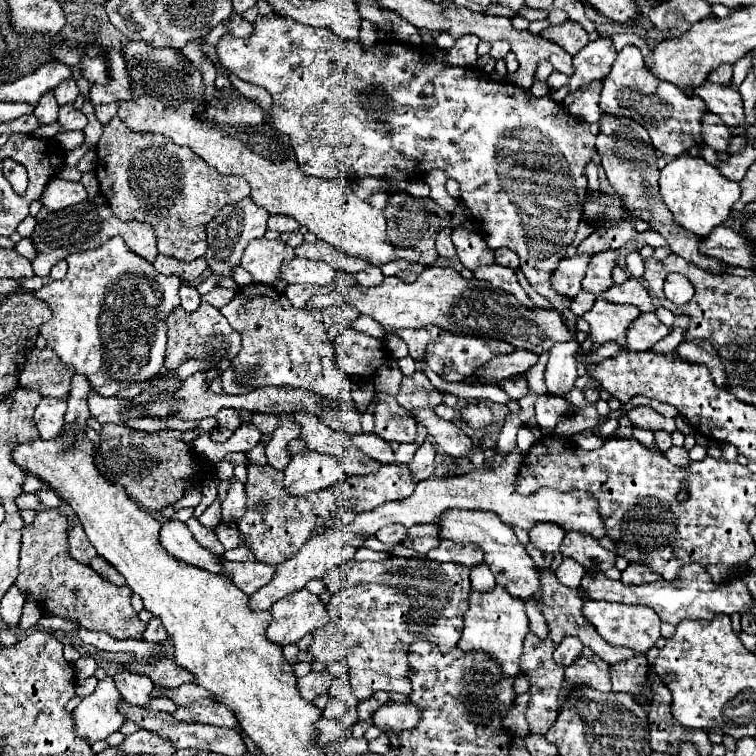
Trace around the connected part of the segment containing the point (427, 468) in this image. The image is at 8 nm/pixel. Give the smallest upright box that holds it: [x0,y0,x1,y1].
[409,441,437,481]

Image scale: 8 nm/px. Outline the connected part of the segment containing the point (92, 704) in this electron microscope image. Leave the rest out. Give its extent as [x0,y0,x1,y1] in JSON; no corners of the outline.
[73,677,125,743]

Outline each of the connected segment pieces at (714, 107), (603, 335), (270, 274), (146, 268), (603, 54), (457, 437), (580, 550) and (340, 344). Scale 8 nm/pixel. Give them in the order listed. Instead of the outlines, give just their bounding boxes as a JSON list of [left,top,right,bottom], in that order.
[[695,83,745,127],[583,299,639,345],[241,239,295,285],[35,237,183,397],[571,37,617,91],[411,409,477,457],[561,533,617,571],[335,329,389,377]]

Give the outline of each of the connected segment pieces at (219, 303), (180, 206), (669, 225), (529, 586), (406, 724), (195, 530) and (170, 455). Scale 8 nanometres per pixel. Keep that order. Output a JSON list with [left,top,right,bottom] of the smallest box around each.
[[201,287,235,309],[97,117,251,261],[597,113,727,275],[439,509,541,597],[373,703,421,737],[185,517,225,555],[95,423,209,511]]

